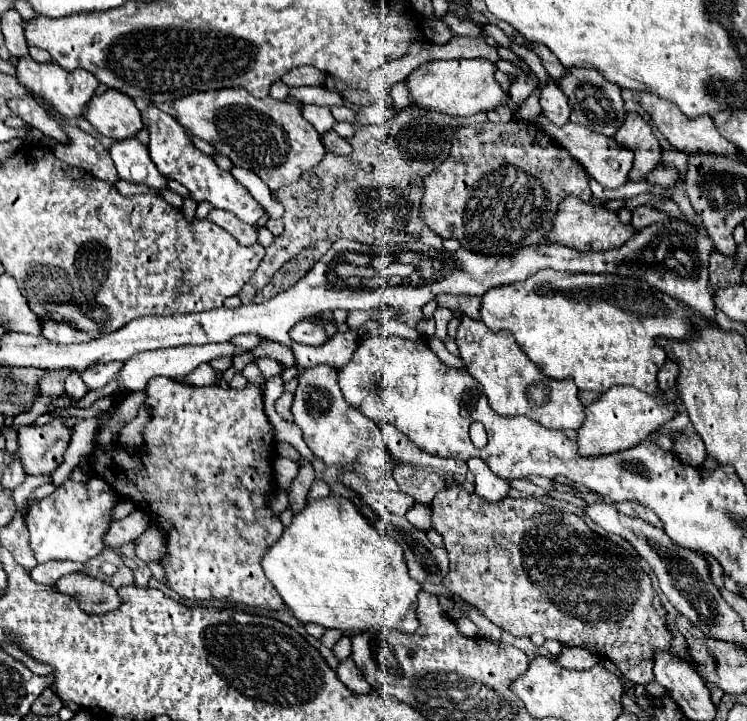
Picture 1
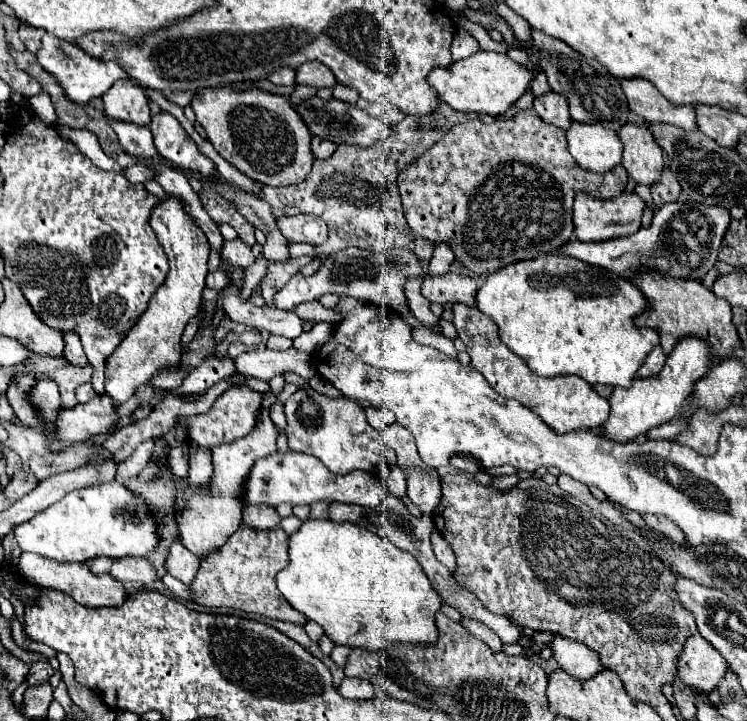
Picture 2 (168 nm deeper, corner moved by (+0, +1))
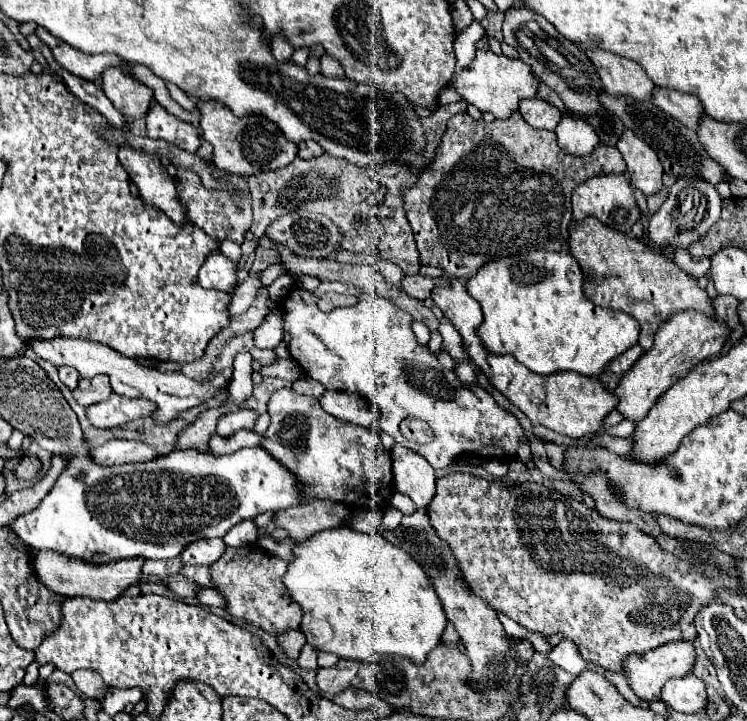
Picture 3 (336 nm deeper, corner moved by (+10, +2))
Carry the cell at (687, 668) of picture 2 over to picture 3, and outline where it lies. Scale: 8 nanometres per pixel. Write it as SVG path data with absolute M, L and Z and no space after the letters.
M670 642L664 644L660 648L654 648L650 652L644 654L636 654L636 656L628 656L626 664L626 678L630 688L634 690L636 696L640 696L642 700L660 700L660 692L662 686L670 680L670 678L682 678L688 676L696 664L696 650L692 646L692 642Z

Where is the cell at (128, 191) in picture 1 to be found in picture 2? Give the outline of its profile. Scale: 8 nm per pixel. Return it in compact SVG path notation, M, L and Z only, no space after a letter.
M132 165L126 169L126 177L130 177L132 183L146 183L156 177L156 171L152 171L148 165Z

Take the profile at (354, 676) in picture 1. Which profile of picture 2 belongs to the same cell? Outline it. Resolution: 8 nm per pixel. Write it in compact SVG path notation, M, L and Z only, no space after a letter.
M344 679L342 685L338 687L338 693L346 699L372 699L376 695L374 685L370 685L370 681L362 681L362 679Z

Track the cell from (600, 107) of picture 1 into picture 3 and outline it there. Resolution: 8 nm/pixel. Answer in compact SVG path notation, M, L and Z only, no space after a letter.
M512 6L506 10L502 34L504 34L504 42L518 50L520 60L532 66L532 72L560 96L560 100L564 102L570 114L578 118L588 118L600 112L602 82L596 74L592 60L580 48L576 48L576 44L564 40L564 36L560 36L556 28L548 24L548 20L536 16L534 12L528 12L528 8L524 6L522 8Z

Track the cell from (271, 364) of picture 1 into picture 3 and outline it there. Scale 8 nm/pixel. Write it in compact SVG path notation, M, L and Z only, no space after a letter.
M300 376L298 380L294 380L292 390L294 390L296 394L308 394L308 396L314 396L314 398L320 398L320 396L324 394L324 386L322 386L320 382L312 380L310 376L306 376L306 378Z

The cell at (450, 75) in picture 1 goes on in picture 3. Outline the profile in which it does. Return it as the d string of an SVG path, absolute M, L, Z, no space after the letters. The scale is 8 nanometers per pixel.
M476 50L476 56L468 68L454 74L452 88L462 96L464 102L476 106L480 112L492 112L496 118L506 120L522 98L532 98L536 94L536 80L528 64L522 60L506 58L504 54L494 54L490 50Z

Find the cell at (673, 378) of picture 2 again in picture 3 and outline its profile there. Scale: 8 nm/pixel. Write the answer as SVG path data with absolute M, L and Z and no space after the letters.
M692 310L676 312L670 320L666 320L660 326L654 338L654 348L644 352L644 356L632 366L632 370L622 376L618 388L614 390L614 394L618 396L616 410L626 420L632 420L632 422L644 420L644 416L656 404L660 394L664 394L672 384L676 384L696 364L720 352L728 334L730 330L724 324L720 324L714 316L708 316L704 312L692 312Z

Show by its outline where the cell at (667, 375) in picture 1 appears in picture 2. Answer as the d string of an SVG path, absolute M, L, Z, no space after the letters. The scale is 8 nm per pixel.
M654 347L650 351L650 355L646 357L646 361L642 363L642 369L638 369L638 377L654 377L662 371L662 365L666 361L666 355L662 351L662 347Z

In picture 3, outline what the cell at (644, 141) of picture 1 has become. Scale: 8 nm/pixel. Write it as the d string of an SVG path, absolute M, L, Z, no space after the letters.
M624 130L616 148L628 166L626 174L630 178L630 184L642 190L646 196L656 194L662 188L662 164L656 152L630 130Z

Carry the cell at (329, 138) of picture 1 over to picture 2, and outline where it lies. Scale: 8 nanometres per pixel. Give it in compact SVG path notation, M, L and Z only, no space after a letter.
M312 137L312 153L316 159L328 159L332 153L336 151L336 145L328 139L320 139L320 137Z

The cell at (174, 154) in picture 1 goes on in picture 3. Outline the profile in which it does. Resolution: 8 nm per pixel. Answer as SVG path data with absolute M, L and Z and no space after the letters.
M152 104L146 114L146 130L152 140L166 140L186 152L196 152L200 146L200 134L192 124L186 124L168 114L160 104Z

